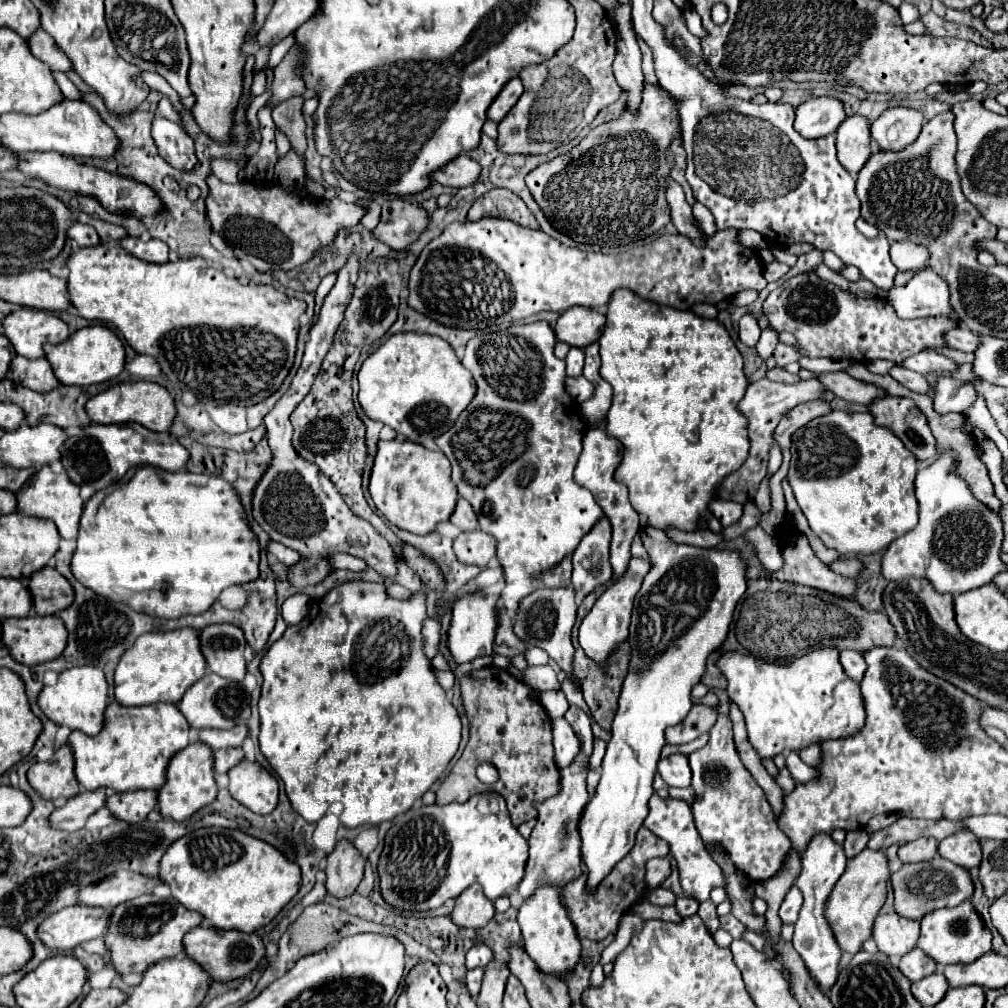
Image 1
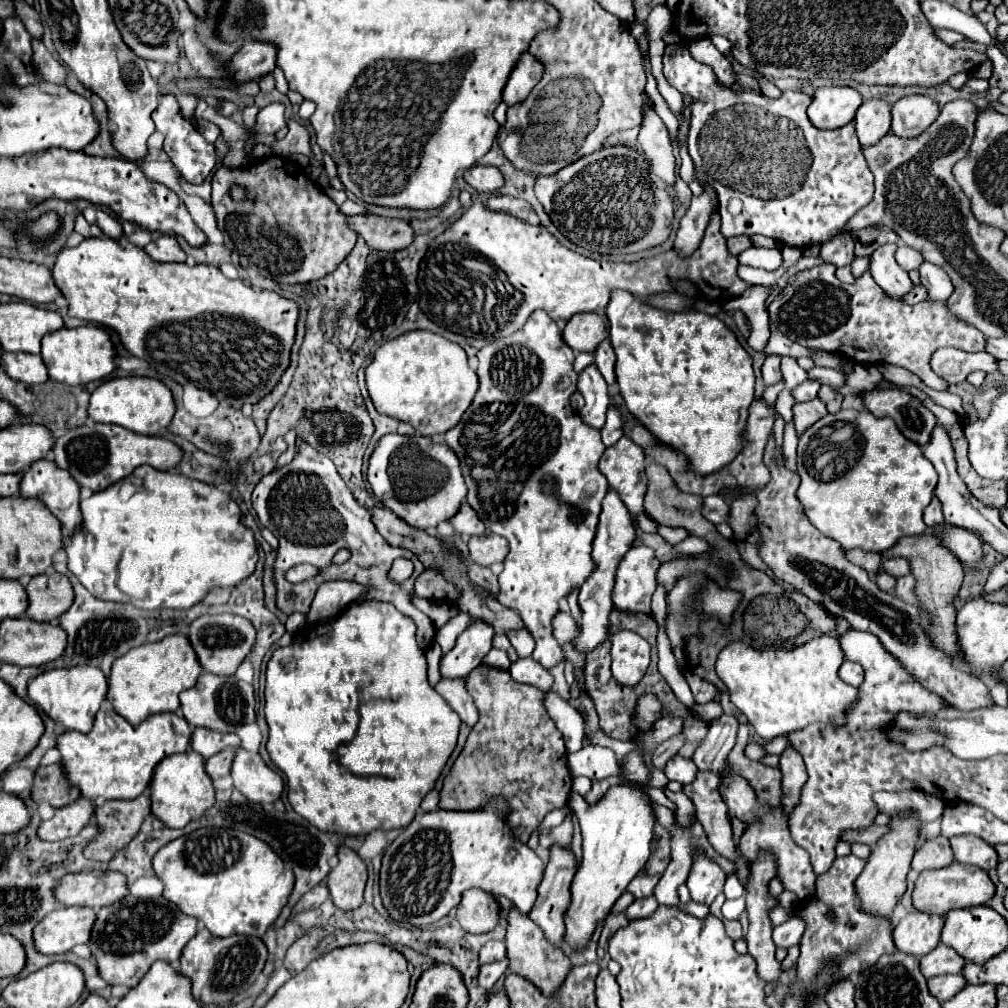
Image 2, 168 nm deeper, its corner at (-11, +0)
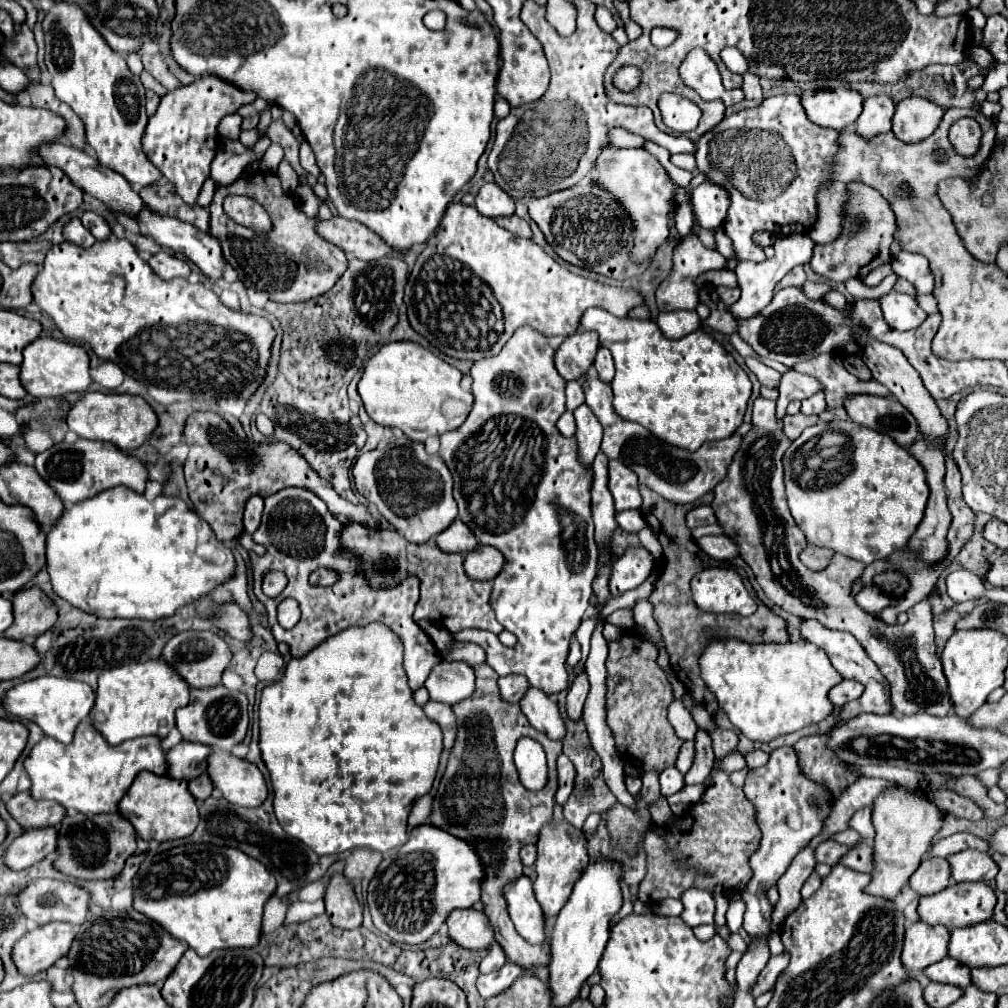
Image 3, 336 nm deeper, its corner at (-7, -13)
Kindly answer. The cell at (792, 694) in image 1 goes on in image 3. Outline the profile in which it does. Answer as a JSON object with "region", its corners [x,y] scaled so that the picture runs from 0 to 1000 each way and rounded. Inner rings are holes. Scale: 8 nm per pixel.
{"region":[[[709,634],[695,648],[693,660],[695,672],[709,688],[713,701],[749,737],[763,737],[775,729],[816,715],[828,703],[822,695],[822,684],[836,674],[824,660],[820,648],[801,636],[743,640],[731,634]]]}

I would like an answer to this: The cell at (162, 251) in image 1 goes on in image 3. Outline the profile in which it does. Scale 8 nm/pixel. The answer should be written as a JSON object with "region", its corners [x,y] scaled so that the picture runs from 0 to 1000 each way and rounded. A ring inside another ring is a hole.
{"region":[[[164,249],[154,251],[148,259],[148,265],[152,267],[152,271],[156,271],[160,277],[172,277],[172,275],[188,275],[189,267],[186,259],[180,259]]]}

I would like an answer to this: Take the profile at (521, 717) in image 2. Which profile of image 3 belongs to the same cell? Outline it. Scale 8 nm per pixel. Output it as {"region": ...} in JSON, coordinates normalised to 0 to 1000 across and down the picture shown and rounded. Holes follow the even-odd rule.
{"region":[[[475,660],[471,662],[471,672],[473,672],[473,684],[467,691],[463,691],[461,695],[449,699],[449,705],[453,709],[455,715],[455,729],[453,735],[447,743],[445,749],[445,757],[441,763],[441,769],[438,771],[434,789],[430,793],[430,807],[426,811],[426,814],[430,818],[434,818],[436,822],[441,822],[443,826],[463,832],[473,840],[473,846],[477,848],[477,854],[481,858],[481,874],[479,874],[479,888],[477,894],[481,896],[481,906],[491,922],[491,934],[499,939],[501,947],[505,953],[509,953],[511,957],[515,957],[521,965],[529,967],[531,959],[543,959],[547,953],[547,941],[545,936],[537,936],[537,938],[529,938],[525,934],[521,934],[509,914],[505,912],[503,906],[503,896],[499,892],[499,878],[511,874],[513,870],[519,868],[519,858],[517,858],[517,850],[515,844],[519,838],[523,836],[531,836],[531,830],[535,828],[537,820],[543,818],[549,813],[549,801],[551,801],[551,787],[555,781],[553,775],[553,751],[557,749],[557,737],[555,735],[545,735],[539,727],[535,727],[533,723],[529,723],[521,711],[521,707],[517,705],[515,697],[503,697],[497,693],[495,689],[495,680],[493,680],[493,668],[485,662],[485,660]],[[517,731],[527,731],[535,737],[539,737],[541,747],[543,747],[543,759],[545,759],[545,775],[541,779],[539,785],[527,787],[523,785],[517,777],[515,777],[515,769],[513,769],[513,761],[509,757],[509,743],[513,739],[513,735]]]}

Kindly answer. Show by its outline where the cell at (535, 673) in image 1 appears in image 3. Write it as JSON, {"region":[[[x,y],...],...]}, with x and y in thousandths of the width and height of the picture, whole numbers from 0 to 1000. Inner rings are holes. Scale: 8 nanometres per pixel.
{"region":[[[503,670],[503,672],[495,674],[497,691],[505,697],[515,697],[521,691],[521,688],[525,686],[525,682],[527,680],[519,670]]]}

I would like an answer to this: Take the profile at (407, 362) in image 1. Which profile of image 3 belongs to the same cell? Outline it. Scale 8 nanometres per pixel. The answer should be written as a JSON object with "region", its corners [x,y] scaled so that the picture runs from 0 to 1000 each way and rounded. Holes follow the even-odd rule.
{"region":[[[392,338],[380,342],[362,362],[356,392],[364,412],[382,424],[394,424],[406,438],[422,438],[428,432],[439,432],[453,426],[469,402],[467,388],[457,384],[459,370],[410,338]]]}

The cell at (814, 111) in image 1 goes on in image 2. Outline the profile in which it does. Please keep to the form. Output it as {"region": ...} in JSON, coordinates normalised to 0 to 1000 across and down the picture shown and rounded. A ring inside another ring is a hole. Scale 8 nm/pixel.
{"region":[[[840,85],[813,87],[807,93],[801,113],[811,127],[816,127],[816,129],[834,127],[848,117],[848,111],[854,105],[854,101],[856,97],[848,87],[840,87]]]}

